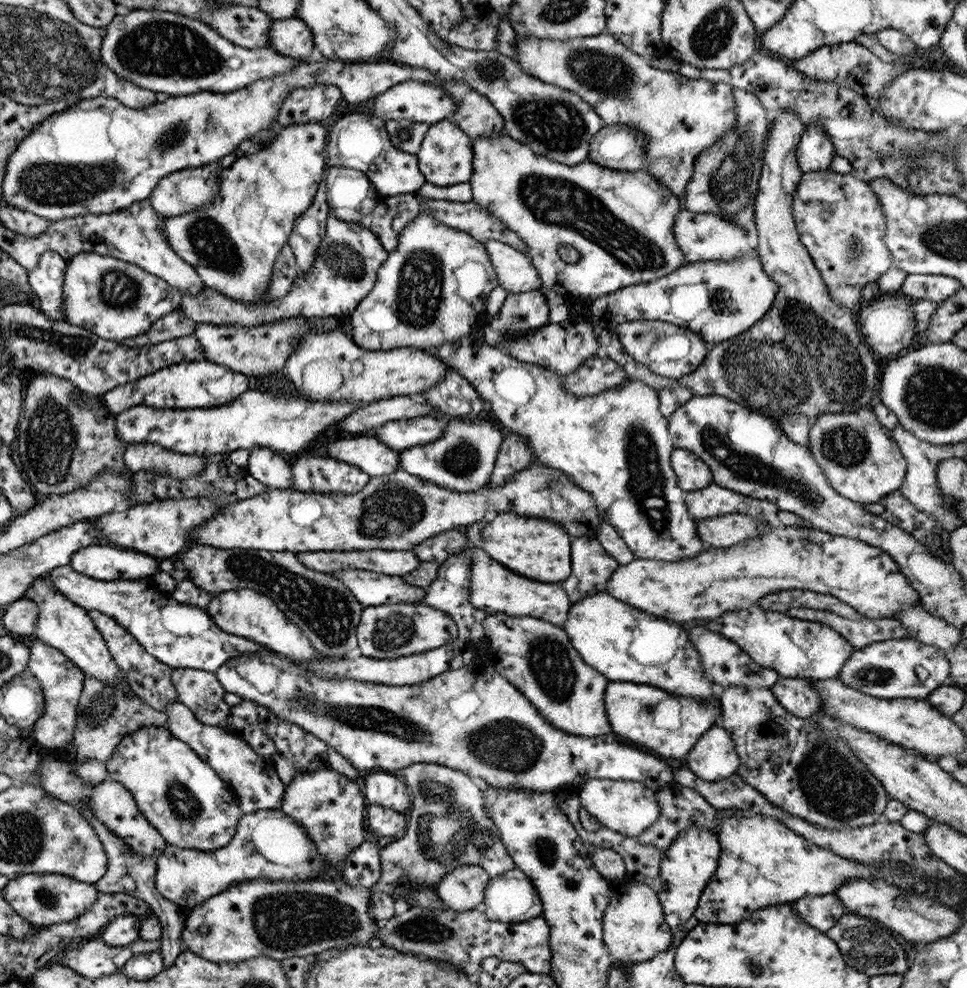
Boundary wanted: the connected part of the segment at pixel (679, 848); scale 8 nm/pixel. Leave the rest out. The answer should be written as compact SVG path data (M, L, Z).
M687 828L687 831L675 837L675 841L664 851L659 864L663 890L657 892L657 897L662 907L663 920L673 930L693 921L702 890L715 873L719 850L714 833L703 828Z

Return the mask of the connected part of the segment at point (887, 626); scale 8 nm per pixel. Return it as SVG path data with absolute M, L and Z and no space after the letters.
M805 607L789 609L785 614L801 620L826 624L855 649L867 647L875 642L907 638L906 630L891 617L874 619L861 615L861 619L847 619L833 612Z

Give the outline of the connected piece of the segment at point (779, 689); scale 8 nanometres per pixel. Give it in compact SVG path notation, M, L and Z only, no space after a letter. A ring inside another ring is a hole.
M780 677L769 690L793 716L809 719L819 708L819 696L809 679Z

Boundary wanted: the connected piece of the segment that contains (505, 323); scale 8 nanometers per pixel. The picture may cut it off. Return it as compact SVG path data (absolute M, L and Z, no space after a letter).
M539 290L519 292L519 294L506 294L495 317L486 315L485 322L482 322L482 325L473 330L473 336L479 342L497 346L497 341L501 337L505 337L505 335L511 335L511 333L513 335L521 335L521 333L527 333L527 331L549 323L547 314L549 314L547 303L544 295Z

